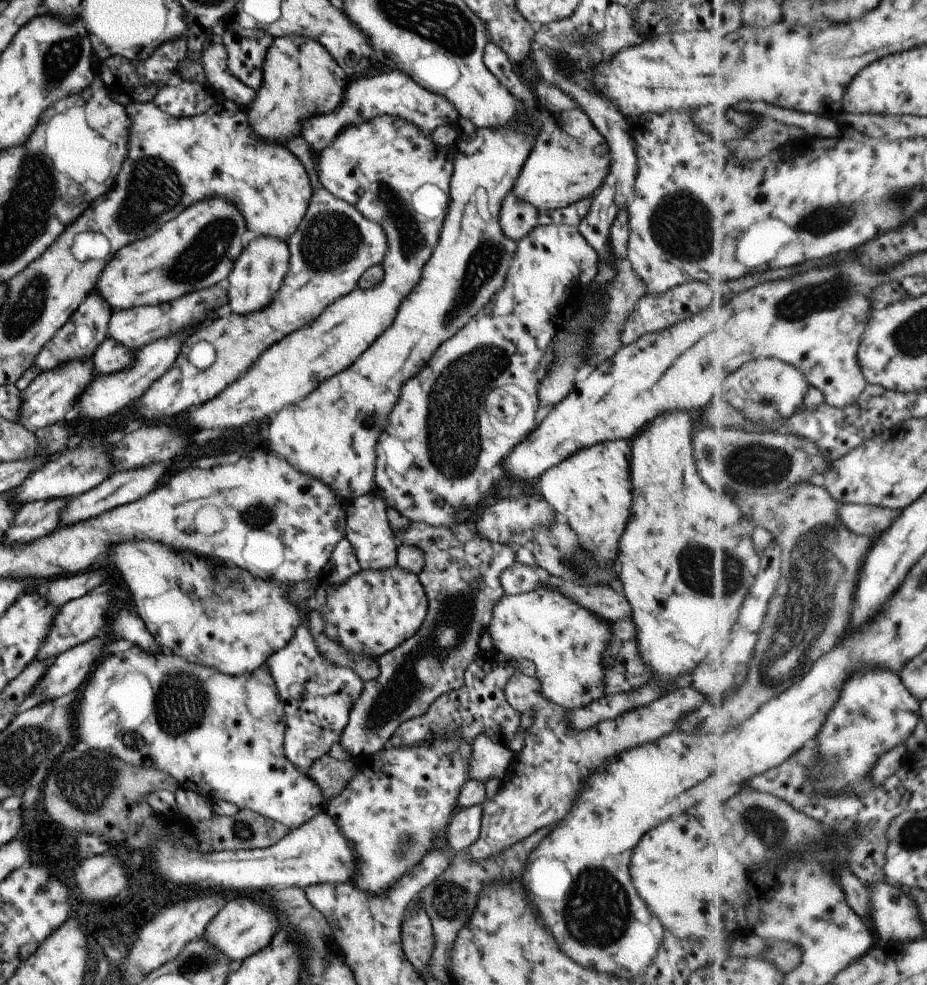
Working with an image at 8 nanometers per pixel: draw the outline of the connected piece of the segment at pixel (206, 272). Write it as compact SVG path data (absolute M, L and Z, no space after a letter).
M210 196L208 200L190 204L178 216L175 216L174 220L160 226L152 236L119 248L106 264L106 268L102 270L94 291L97 291L100 298L108 302L110 308L116 311L122 308L158 306L174 302L190 292L204 290L228 278L242 248L246 248L255 237L256 234L252 230L247 230L242 214L234 208L234 204L230 204L230 200L222 196Z

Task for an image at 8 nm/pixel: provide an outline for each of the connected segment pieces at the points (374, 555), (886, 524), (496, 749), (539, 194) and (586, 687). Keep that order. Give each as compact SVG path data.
M378 494L358 496L346 505L346 534L358 558L361 570L386 570L397 566L397 549L400 547L390 526L386 503Z
M842 503L840 516L842 516L844 524L848 528L852 528L854 532L877 539L880 534L888 532L888 528L894 524L894 520L902 514L880 506Z
M478 734L472 742L470 760L468 760L468 778L478 784L486 784L493 778L504 779L514 752L509 748L492 742L488 734Z
M580 108L550 112L542 109L542 128L516 179L513 192L538 211L559 209L593 197L604 184L610 168L608 142Z
M544 584L534 590L519 595L504 595L500 602L494 606L492 620L487 631L492 638L492 644L504 656L510 656L517 662L530 660L534 662L540 682L540 694L563 709L578 710L590 706L592 700L598 700L604 694L604 676L602 676L602 654L608 646L610 638L610 623L582 608L582 604L570 600L570 596L562 596L554 588Z

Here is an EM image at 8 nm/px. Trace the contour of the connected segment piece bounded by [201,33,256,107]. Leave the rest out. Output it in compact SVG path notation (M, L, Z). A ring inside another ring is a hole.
M212 33L203 48L202 68L209 85L223 94L228 102L234 101L242 107L251 107L256 91L228 70L228 52L224 48L223 36Z

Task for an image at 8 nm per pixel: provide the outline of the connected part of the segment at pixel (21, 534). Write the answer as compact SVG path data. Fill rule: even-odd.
M62 500L24 504L2 539L4 544L26 544L48 536L58 526L60 508L64 508Z

